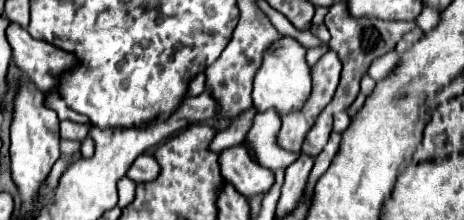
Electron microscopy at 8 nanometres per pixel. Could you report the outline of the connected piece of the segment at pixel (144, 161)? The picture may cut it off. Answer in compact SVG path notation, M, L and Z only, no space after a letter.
M142 154L134 160L126 176L132 178L134 182L152 182L158 178L158 174L160 174L160 164L154 160L154 156Z

